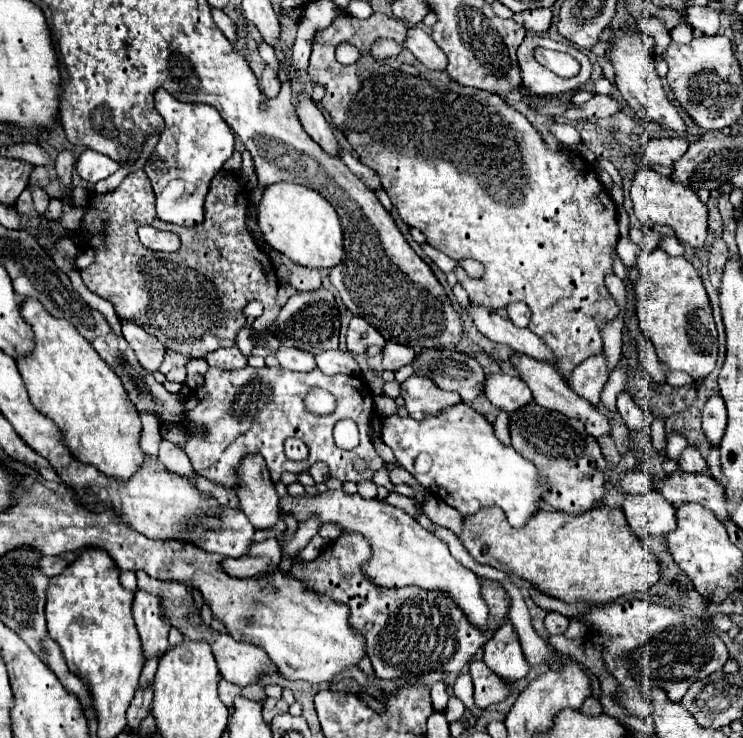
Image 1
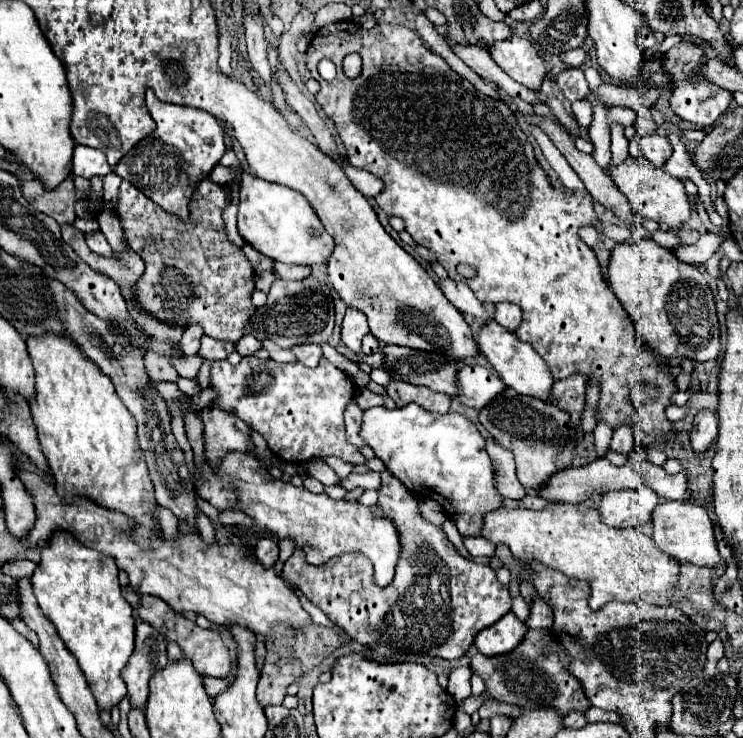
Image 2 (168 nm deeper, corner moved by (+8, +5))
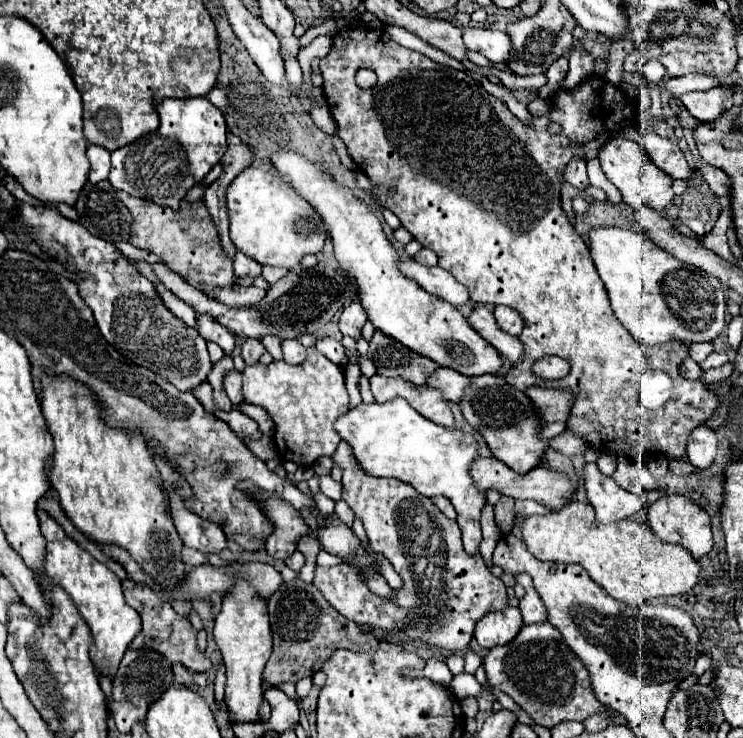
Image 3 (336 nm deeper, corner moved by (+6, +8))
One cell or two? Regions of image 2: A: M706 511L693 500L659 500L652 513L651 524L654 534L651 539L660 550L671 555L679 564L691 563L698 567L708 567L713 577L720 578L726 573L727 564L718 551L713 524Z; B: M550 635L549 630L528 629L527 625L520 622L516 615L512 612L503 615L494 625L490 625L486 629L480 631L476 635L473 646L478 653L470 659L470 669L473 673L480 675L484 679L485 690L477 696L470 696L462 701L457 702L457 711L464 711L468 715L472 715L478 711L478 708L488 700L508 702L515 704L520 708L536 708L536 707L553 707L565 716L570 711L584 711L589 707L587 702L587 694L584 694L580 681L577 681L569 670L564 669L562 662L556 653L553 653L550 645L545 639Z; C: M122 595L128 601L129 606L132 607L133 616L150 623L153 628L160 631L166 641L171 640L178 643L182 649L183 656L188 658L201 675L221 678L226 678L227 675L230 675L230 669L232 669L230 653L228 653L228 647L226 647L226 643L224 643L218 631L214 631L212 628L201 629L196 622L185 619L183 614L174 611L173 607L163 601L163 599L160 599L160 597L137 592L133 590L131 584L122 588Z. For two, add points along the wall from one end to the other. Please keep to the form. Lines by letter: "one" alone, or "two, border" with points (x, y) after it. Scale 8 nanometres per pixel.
A: one
B: two, border (528, 629), (520, 642), (506, 654), (486, 656), (478, 652)
C: one

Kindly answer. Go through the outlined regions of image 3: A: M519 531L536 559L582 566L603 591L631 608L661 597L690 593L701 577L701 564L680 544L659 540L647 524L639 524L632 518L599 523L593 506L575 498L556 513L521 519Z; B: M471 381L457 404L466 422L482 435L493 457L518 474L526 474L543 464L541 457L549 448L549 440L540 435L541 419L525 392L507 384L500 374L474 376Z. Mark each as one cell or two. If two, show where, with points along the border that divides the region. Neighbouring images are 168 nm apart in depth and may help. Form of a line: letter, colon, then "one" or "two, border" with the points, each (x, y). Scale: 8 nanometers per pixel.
A: one
B: one

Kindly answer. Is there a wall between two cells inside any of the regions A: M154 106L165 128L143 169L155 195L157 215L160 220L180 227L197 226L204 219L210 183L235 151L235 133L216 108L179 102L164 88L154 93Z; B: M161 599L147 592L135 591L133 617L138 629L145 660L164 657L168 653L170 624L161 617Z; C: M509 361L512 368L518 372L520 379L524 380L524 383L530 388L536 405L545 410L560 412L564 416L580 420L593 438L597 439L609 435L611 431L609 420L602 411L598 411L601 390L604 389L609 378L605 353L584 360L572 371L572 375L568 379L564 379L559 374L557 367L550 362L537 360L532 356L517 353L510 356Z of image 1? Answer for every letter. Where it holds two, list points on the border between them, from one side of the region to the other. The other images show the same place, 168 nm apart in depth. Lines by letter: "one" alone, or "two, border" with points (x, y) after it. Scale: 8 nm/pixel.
A: one
B: one
C: two, border (567, 379), (567, 385), (571, 391), (583, 397), (592, 406), (597, 407)

